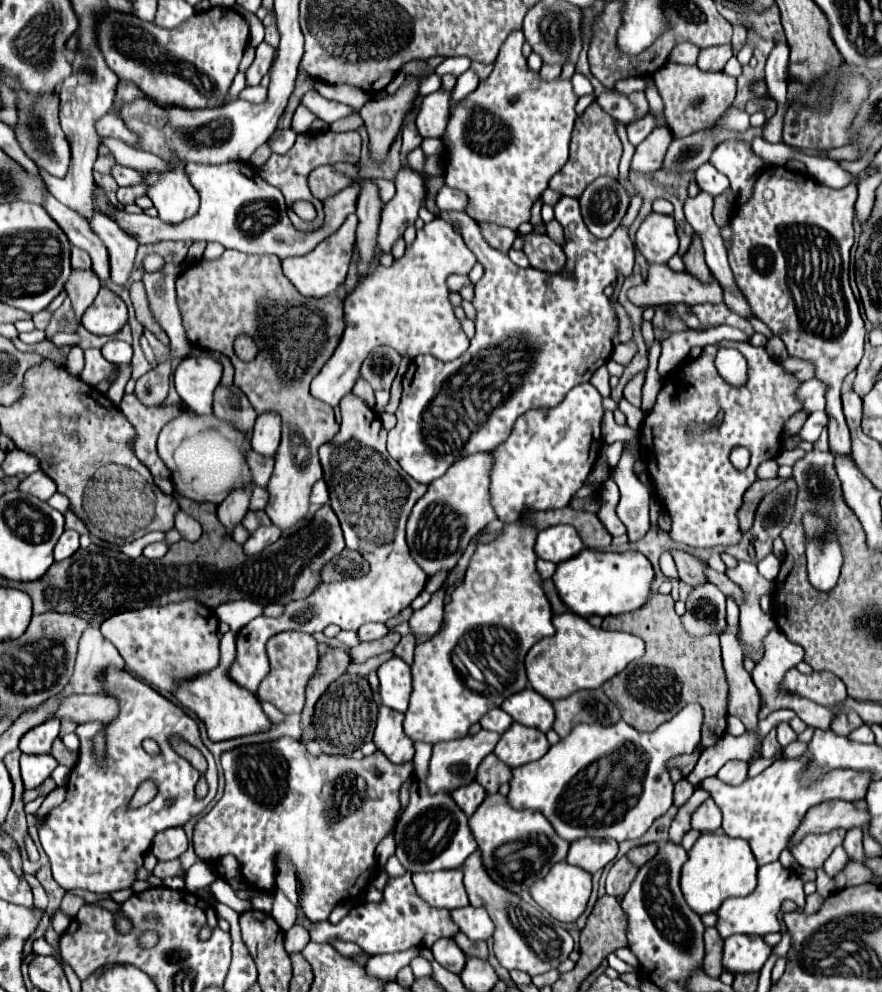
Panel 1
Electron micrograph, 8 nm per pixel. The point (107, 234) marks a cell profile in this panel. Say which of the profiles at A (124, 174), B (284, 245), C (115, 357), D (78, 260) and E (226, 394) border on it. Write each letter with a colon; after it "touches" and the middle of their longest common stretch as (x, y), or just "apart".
A: apart
B: touches (126, 231)
C: apart
D: apart
E: apart

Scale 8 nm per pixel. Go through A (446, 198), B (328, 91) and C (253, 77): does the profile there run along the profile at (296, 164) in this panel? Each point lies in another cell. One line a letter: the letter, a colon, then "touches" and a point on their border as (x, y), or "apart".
A: apart
B: apart
C: apart

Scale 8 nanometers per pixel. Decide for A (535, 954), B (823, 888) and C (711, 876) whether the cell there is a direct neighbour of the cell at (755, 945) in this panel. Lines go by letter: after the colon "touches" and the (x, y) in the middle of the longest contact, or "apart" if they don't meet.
A: apart
B: apart
C: apart

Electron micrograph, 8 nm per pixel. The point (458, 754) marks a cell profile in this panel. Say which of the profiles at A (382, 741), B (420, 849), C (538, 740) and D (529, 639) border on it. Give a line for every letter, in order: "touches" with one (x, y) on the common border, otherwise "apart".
A: apart
B: touches (426, 775)
C: touches (496, 743)
D: touches (450, 739)

